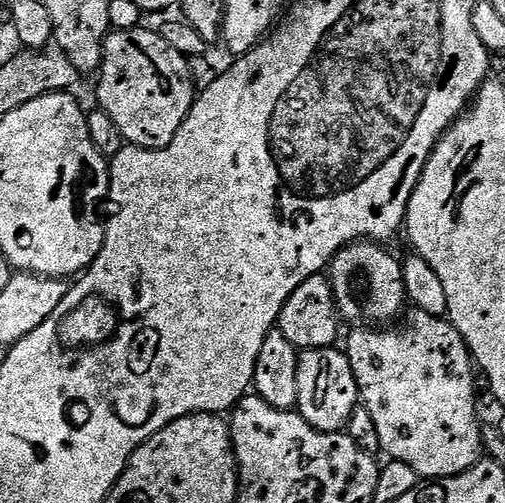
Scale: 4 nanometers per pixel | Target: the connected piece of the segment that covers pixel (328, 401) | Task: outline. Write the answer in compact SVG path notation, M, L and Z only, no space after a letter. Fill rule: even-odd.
M340 347L306 348L297 357L299 362L299 398L296 411L320 432L340 432L351 414L359 407L359 393L349 357Z

